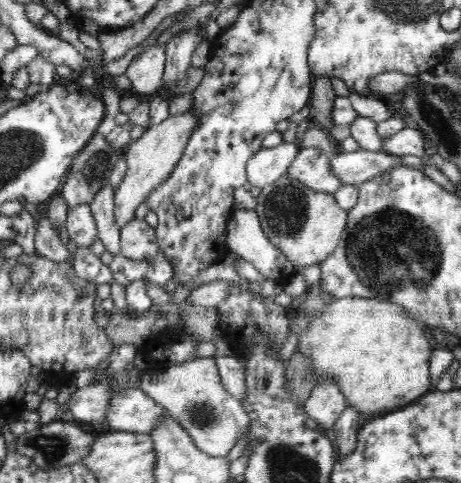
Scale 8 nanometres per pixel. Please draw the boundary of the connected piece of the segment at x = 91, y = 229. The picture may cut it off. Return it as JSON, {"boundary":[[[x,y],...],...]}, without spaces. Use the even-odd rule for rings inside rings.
{"boundary":[[[78,204],[69,210],[65,226],[77,247],[90,248],[97,239],[97,225],[88,204]]]}

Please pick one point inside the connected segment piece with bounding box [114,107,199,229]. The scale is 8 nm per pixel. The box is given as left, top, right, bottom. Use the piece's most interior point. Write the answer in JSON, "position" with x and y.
{"position":[151,160]}

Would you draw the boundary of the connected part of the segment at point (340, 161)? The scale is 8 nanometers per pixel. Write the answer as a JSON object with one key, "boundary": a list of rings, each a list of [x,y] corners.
{"boundary":[[[358,151],[340,153],[330,158],[335,178],[343,185],[358,186],[401,166],[400,158],[385,152]]]}

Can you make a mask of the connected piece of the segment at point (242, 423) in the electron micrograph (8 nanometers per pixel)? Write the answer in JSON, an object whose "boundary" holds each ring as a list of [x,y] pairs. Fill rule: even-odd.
{"boundary":[[[198,357],[167,367],[149,364],[141,372],[139,386],[186,430],[196,448],[208,456],[227,456],[242,435],[249,432],[250,418],[242,403],[222,385],[215,357]]]}

